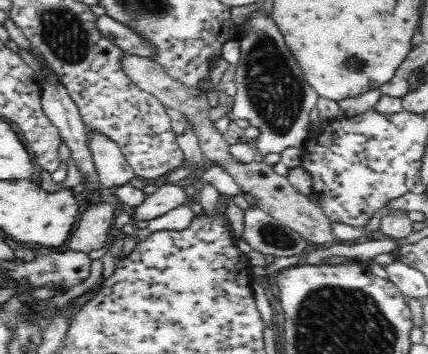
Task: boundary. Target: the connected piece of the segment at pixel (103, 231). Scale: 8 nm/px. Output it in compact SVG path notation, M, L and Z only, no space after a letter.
M99 201L89 205L79 219L77 229L69 234L65 247L69 251L89 253L93 250L101 251L104 247L108 229L115 217L115 207L109 201Z

